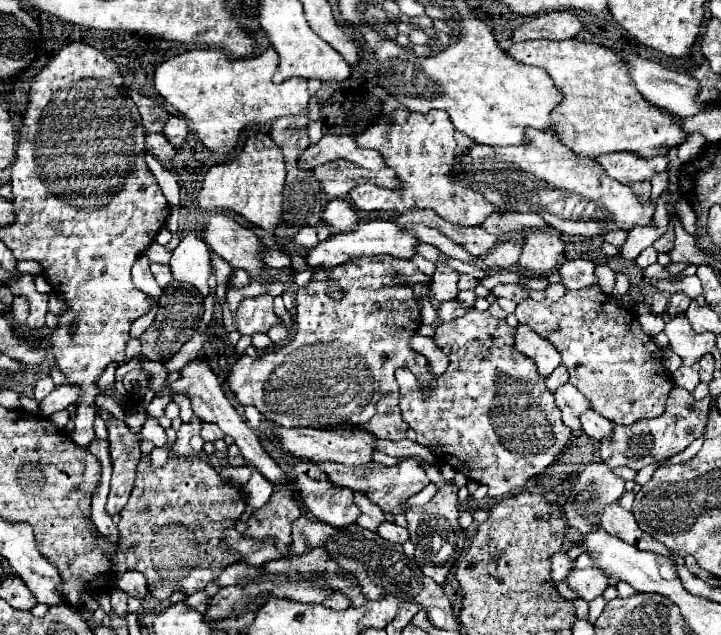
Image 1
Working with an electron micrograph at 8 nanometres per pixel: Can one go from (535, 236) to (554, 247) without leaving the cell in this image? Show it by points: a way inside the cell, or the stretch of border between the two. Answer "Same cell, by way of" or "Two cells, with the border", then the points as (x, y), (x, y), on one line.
Same cell, by way of (553, 249)

